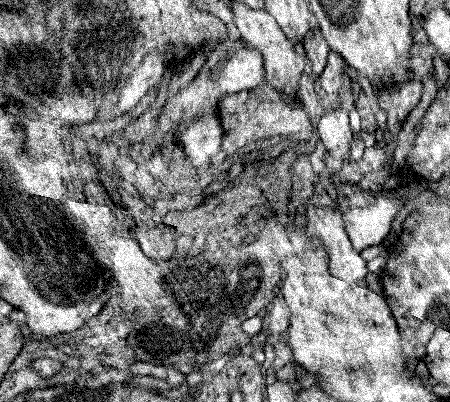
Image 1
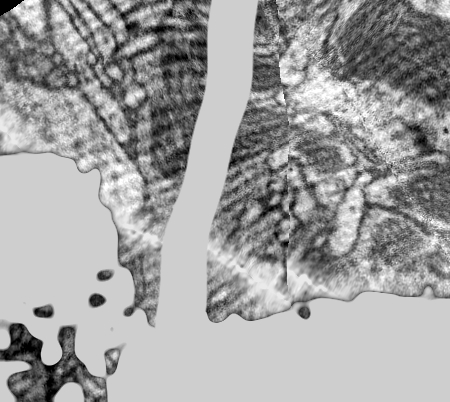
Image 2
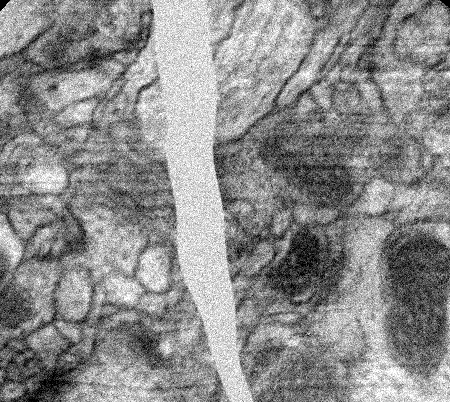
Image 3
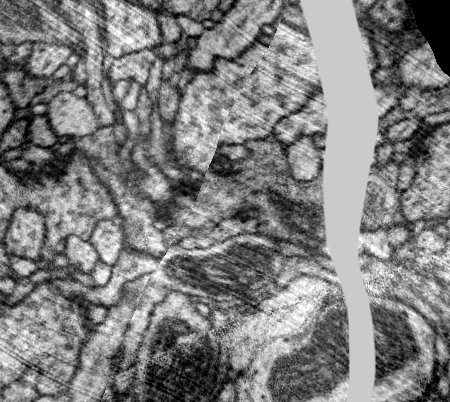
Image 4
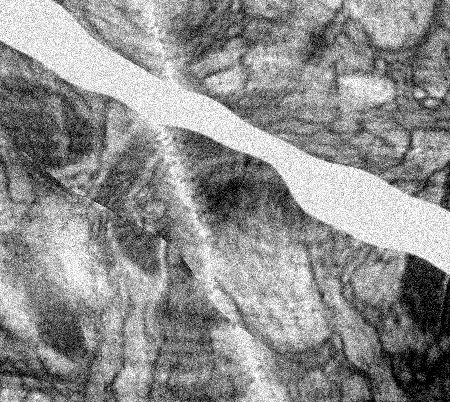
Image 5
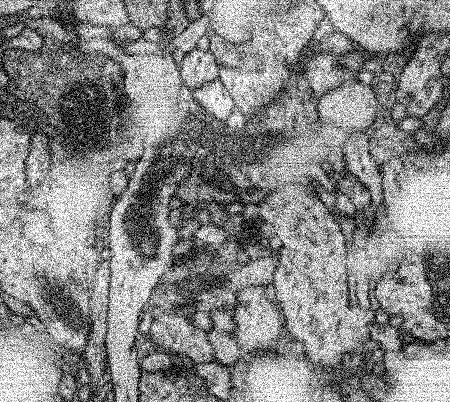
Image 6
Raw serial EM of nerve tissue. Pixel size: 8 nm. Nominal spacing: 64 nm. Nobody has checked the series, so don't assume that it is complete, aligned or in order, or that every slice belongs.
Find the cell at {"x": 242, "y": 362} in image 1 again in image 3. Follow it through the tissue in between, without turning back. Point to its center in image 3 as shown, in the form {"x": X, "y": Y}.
{"x": 370, "y": 92}

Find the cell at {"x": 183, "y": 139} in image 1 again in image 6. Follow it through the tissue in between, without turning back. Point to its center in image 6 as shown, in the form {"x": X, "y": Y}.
{"x": 216, "y": 100}

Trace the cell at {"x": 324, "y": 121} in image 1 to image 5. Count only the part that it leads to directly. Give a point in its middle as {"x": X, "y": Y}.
{"x": 363, "y": 90}

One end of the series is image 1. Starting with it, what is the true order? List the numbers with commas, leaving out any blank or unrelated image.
1, 2, 3, 4, 5, 6

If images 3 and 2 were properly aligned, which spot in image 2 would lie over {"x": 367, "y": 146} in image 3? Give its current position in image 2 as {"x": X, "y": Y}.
{"x": 200, "y": 70}

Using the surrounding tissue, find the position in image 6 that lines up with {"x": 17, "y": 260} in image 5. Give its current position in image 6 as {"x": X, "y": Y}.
{"x": 13, "y": 223}

